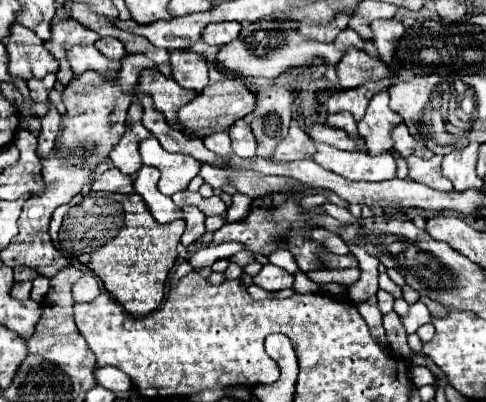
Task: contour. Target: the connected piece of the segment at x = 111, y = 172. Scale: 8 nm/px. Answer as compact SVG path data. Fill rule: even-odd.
M109 168L107 172L103 172L93 184L91 188L103 190L103 192L119 192L119 194L133 194L133 176L123 176L117 168Z

